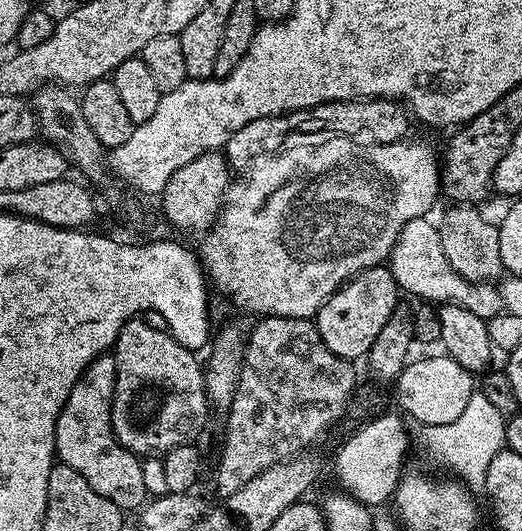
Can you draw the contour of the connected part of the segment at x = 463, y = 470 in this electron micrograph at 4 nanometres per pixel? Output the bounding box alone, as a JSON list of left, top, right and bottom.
[417,390,506,490]

